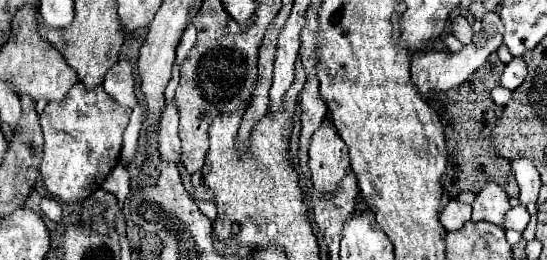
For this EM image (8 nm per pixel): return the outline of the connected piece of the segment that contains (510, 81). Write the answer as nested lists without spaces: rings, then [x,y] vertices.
[[[514,57],[514,59],[504,67],[500,85],[506,87],[506,89],[512,89],[512,91],[514,91],[516,87],[522,85],[524,77],[526,77],[526,63],[524,63],[522,57]]]

